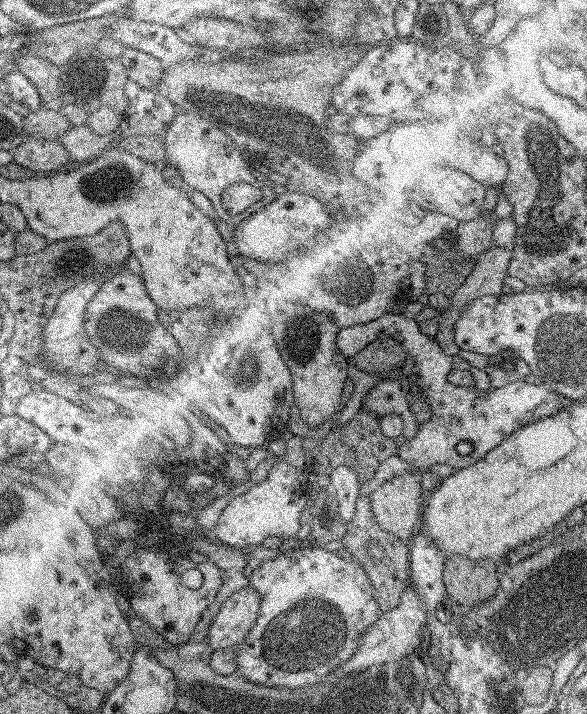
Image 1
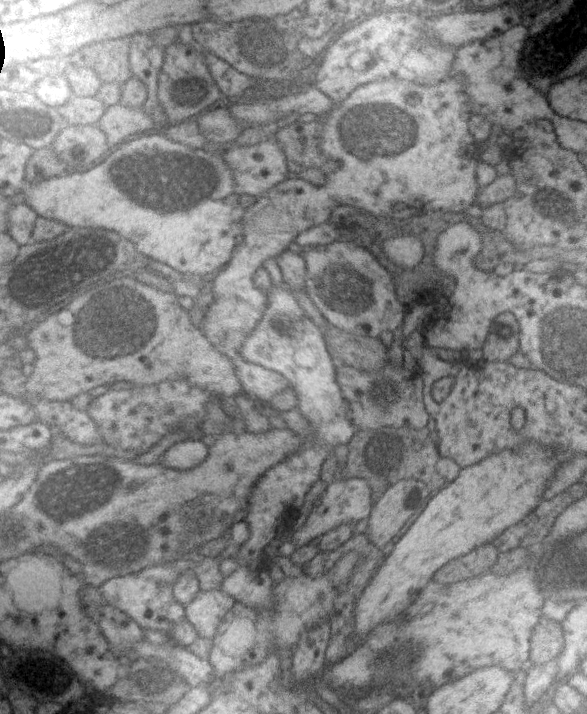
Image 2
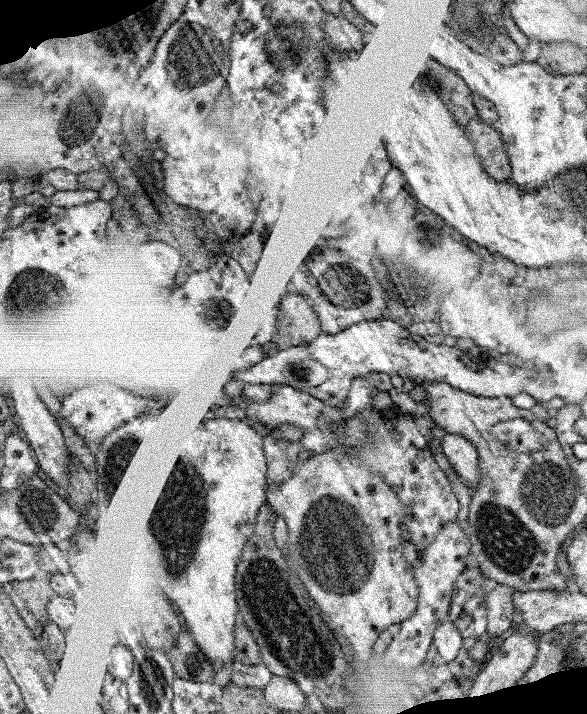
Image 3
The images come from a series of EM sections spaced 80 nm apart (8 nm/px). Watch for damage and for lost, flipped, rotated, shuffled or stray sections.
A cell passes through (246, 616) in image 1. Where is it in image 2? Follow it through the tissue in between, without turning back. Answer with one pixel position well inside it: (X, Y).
(211, 609)

